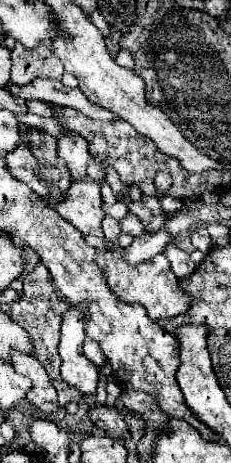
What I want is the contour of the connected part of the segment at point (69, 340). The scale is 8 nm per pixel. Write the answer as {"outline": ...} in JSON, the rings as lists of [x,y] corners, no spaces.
{"outline":[[[70,305],[62,319],[62,333],[58,345],[62,357],[60,371],[62,377],[70,385],[76,385],[84,395],[94,395],[98,385],[98,371],[82,351],[84,339],[86,339],[84,315],[80,315],[80,311],[76,311],[76,307]]]}

